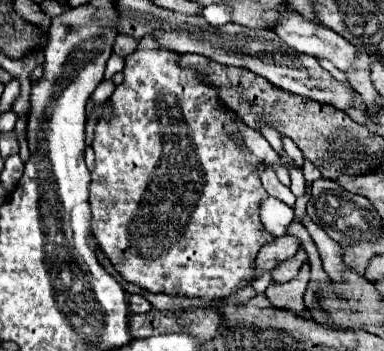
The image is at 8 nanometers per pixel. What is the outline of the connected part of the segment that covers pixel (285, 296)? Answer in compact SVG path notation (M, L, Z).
M305 262L299 270L299 274L285 282L285 284L279 284L279 286L271 286L267 288L267 298L271 300L273 306L283 306L285 310L293 312L293 314L299 314L299 316L305 316L307 310L305 310L305 304L303 304L303 294L305 294L305 286L309 282L309 262Z

